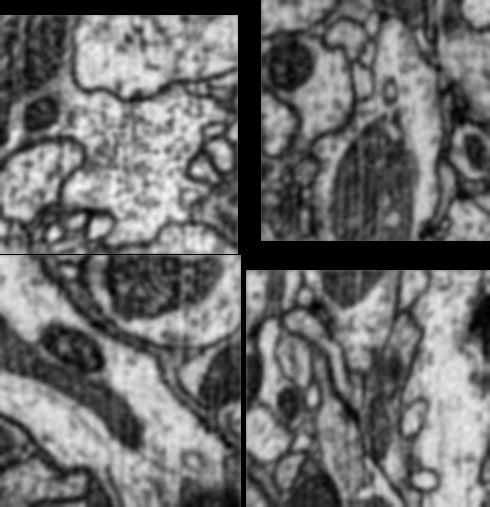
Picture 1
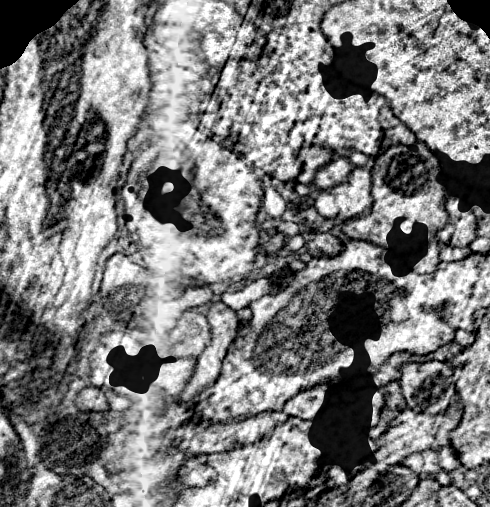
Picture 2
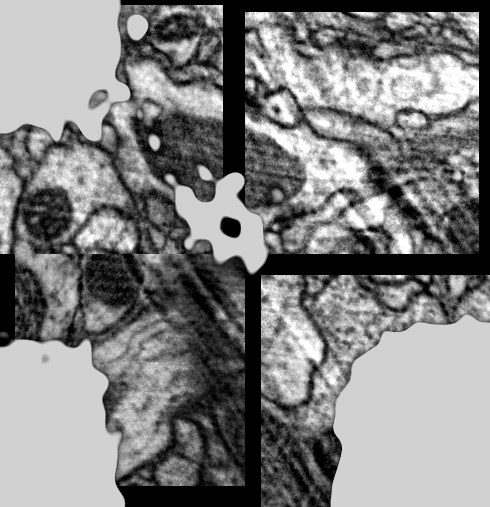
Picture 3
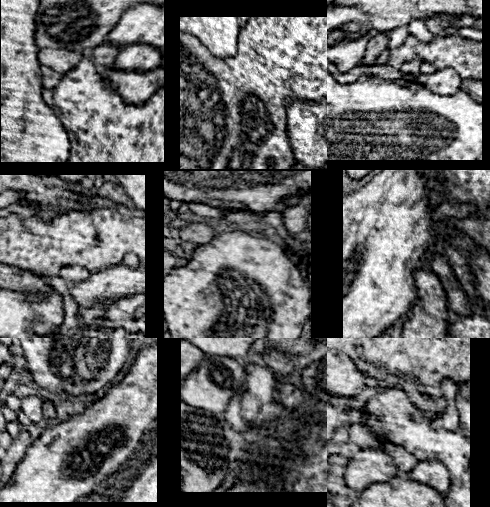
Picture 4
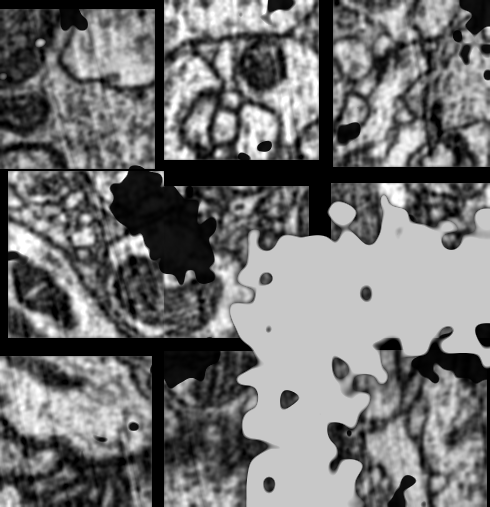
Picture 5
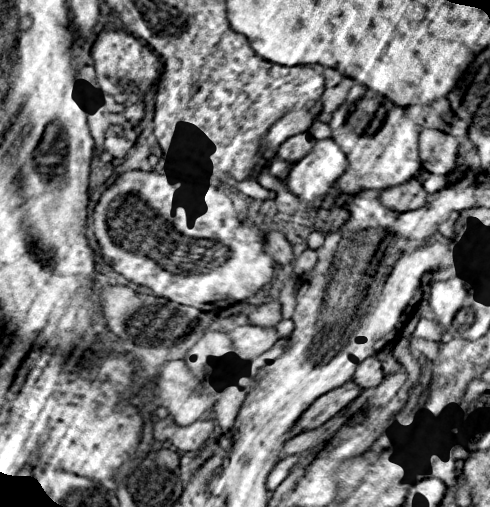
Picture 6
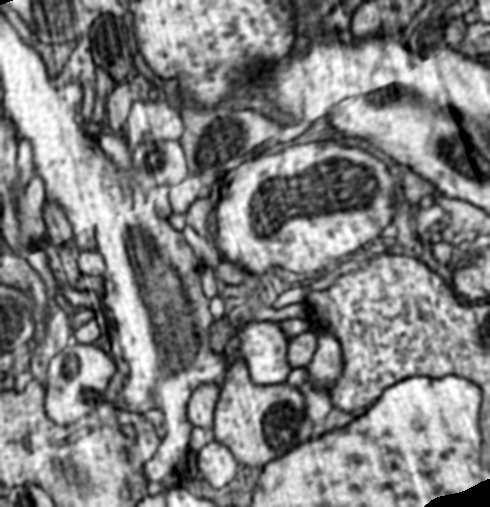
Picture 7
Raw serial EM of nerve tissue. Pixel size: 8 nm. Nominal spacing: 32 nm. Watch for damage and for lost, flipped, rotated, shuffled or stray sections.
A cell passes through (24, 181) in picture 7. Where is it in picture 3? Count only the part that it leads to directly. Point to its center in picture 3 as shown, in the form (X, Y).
(406, 119)

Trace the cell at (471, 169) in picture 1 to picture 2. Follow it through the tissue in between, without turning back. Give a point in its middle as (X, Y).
(427, 386)

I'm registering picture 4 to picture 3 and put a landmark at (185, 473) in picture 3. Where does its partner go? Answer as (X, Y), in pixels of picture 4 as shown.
(433, 332)

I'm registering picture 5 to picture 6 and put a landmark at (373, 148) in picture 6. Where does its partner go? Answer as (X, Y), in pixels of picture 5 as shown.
(289, 86)

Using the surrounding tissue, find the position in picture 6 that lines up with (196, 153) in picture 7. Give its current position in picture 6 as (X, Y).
(183, 335)

